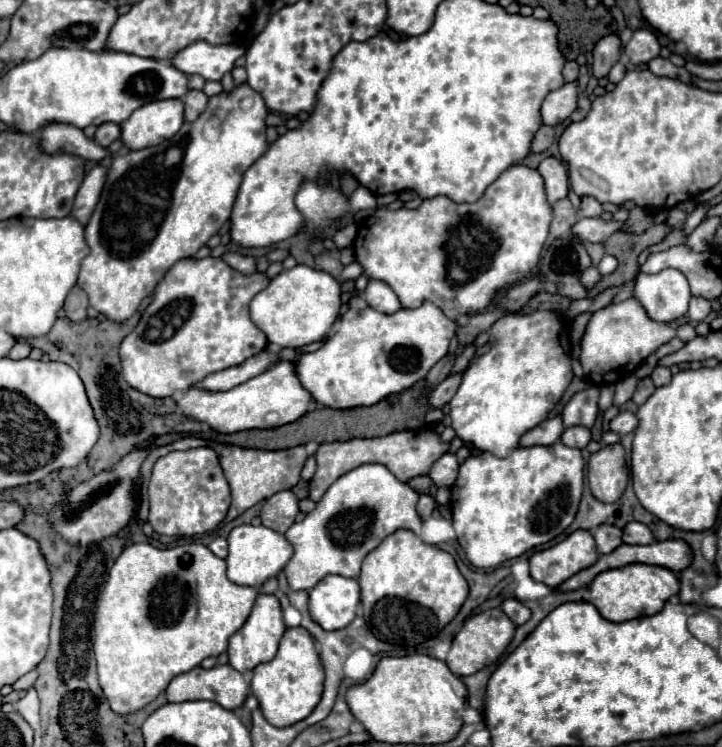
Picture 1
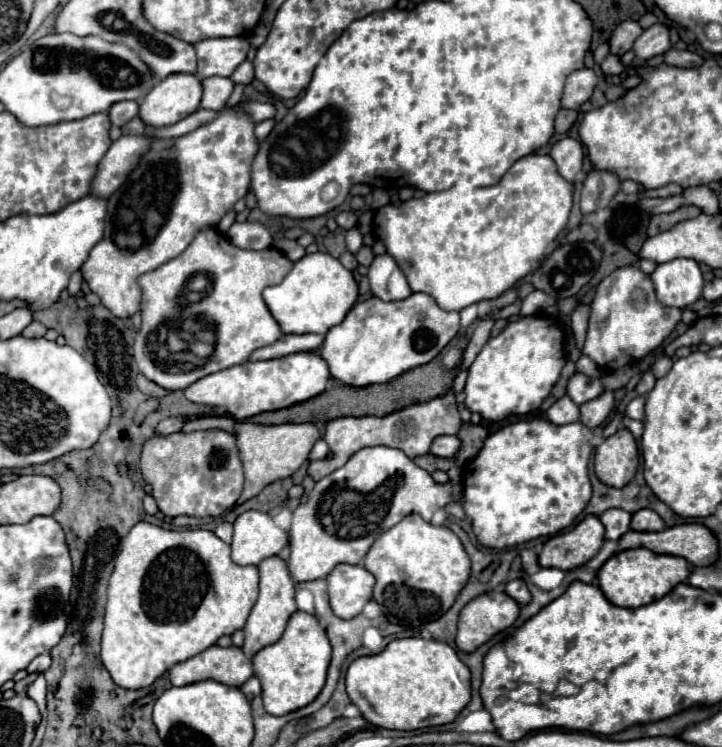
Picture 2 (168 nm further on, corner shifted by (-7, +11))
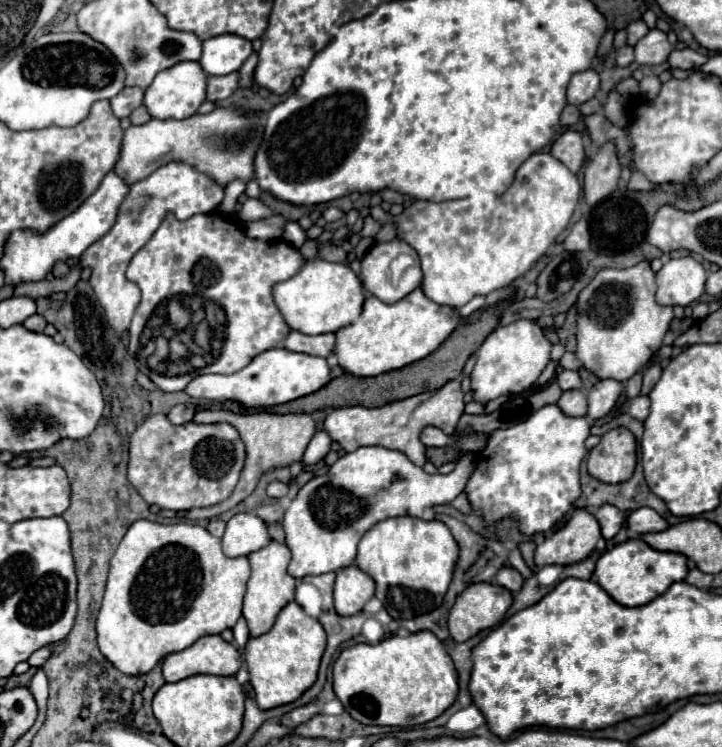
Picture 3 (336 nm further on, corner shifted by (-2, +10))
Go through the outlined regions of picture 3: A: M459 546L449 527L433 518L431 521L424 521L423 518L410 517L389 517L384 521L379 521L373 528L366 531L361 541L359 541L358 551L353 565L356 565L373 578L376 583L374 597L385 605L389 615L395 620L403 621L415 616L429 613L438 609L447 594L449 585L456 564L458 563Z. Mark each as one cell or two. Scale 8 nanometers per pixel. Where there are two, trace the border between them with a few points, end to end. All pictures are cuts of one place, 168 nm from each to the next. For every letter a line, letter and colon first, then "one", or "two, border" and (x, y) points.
A: one

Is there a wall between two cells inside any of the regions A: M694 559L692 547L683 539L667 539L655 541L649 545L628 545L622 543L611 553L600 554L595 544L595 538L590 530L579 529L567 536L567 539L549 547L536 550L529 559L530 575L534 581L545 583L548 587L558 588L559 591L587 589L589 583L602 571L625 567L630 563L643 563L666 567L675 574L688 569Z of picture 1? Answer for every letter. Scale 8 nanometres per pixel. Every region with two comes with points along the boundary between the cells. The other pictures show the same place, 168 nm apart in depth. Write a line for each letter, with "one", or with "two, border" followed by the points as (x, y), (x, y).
A: two, border (600, 554), (592, 564), (575, 572), (557, 587)

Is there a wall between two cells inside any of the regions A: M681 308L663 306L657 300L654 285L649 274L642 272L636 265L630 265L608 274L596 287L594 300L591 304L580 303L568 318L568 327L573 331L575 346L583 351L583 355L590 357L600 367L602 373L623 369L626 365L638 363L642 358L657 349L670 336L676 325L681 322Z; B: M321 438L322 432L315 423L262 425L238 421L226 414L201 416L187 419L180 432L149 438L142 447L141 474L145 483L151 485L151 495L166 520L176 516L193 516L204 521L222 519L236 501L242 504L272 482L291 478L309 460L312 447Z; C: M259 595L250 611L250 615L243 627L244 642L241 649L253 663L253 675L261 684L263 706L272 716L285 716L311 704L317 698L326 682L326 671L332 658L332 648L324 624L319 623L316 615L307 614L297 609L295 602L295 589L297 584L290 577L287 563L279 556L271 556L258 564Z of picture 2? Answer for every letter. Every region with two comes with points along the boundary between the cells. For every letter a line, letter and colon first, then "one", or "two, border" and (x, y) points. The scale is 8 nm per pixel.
A: two, border (591, 304), (587, 327), (583, 350)
B: two, border (181, 431), (187, 433), (216, 428), (224, 429), (234, 436), (244, 477), (238, 500)
C: two, border (297, 609), (287, 620), (281, 636), (273, 643), (259, 649), (251, 657)

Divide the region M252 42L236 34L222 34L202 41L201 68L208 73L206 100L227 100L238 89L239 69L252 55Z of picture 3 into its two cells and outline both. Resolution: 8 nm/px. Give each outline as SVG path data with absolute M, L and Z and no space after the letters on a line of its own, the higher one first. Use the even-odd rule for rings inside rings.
M222 34L202 41L201 68L208 76L220 76L239 71L252 55L252 42L236 34Z
M238 71L228 75L208 76L206 100L219 102L227 100L238 89L240 76Z

